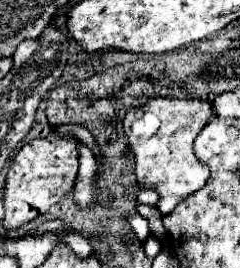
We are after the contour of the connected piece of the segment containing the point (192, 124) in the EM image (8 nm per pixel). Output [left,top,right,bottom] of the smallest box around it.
[123,97,213,215]

